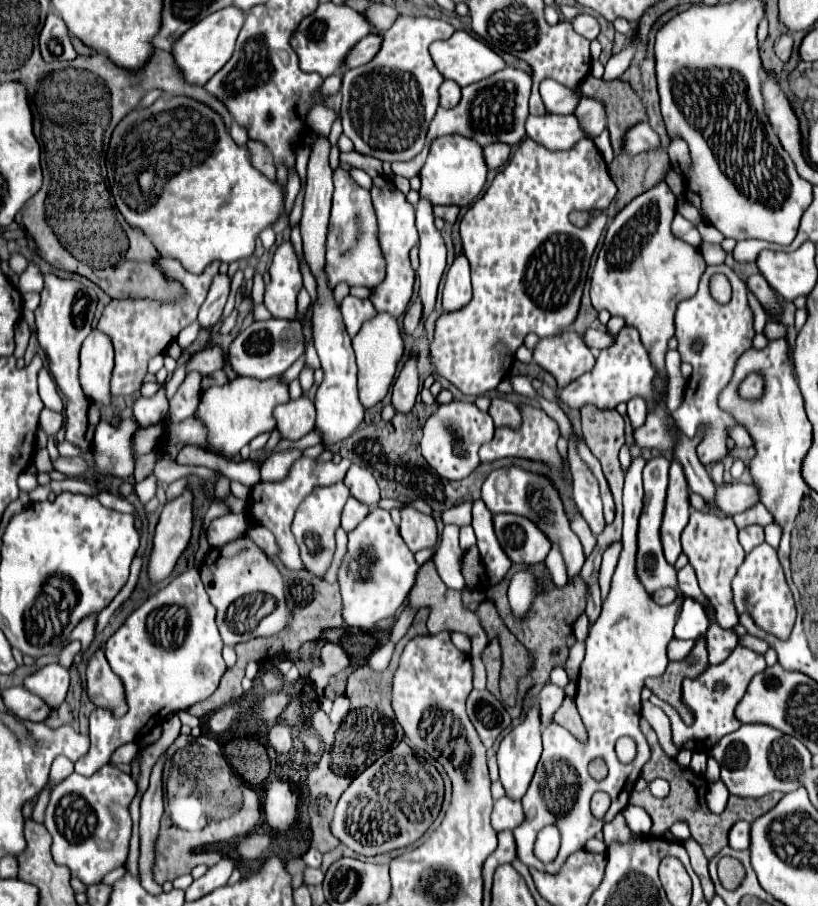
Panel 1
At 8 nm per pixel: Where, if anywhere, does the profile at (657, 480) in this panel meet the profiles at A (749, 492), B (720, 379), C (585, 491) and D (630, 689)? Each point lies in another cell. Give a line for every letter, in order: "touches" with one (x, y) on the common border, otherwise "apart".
A: apart
B: apart
C: apart
D: touches (637, 549)

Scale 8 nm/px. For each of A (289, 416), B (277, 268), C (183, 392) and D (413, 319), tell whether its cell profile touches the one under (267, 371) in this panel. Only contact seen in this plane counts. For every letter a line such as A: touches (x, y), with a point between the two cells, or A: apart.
A: apart
B: touches (283, 318)
C: apart
D: apart

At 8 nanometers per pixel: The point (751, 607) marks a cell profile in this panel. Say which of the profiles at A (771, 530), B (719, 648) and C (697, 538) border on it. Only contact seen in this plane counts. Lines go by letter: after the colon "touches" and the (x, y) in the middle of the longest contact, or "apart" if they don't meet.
A: touches (770, 544)
B: apart
C: touches (731, 586)

